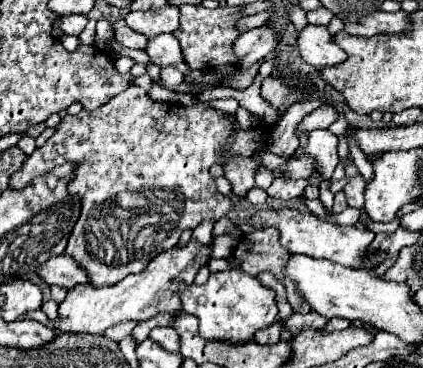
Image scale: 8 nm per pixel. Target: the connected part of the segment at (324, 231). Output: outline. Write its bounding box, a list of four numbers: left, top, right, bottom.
[251,209,387,267]

